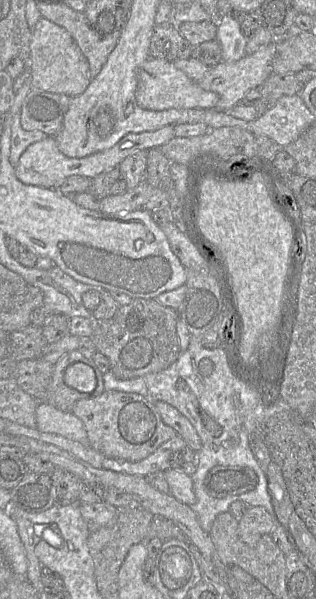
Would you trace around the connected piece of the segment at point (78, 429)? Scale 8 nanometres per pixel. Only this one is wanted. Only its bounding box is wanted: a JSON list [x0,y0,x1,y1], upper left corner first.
[36,403,88,443]

